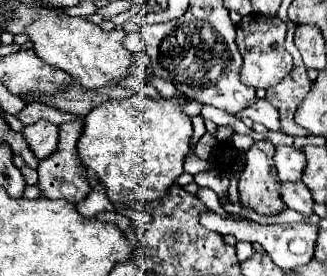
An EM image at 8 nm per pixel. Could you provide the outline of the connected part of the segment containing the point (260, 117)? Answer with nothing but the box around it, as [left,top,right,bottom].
[237,98,279,130]

